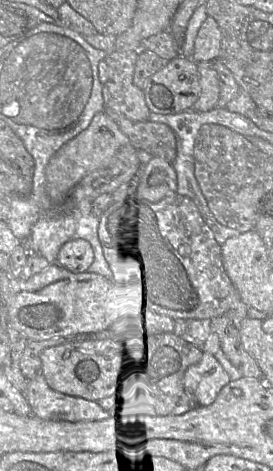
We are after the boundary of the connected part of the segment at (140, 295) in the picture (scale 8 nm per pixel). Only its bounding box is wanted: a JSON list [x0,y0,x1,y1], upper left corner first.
[98,193,240,320]

